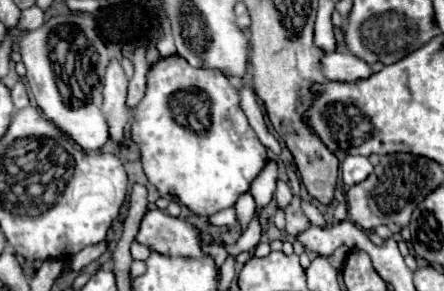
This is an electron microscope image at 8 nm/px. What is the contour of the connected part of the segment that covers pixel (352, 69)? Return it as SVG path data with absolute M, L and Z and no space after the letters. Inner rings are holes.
M348 51L324 53L322 73L328 81L356 81L372 75L372 67Z

